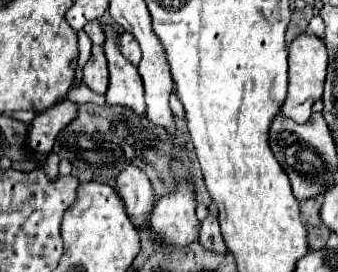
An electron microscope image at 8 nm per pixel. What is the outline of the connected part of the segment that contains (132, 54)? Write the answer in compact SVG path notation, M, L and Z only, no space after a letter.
M122 33L120 35L120 49L126 55L126 59L130 59L130 63L134 63L134 65L140 63L140 47L138 47L138 41L134 39L134 35Z

